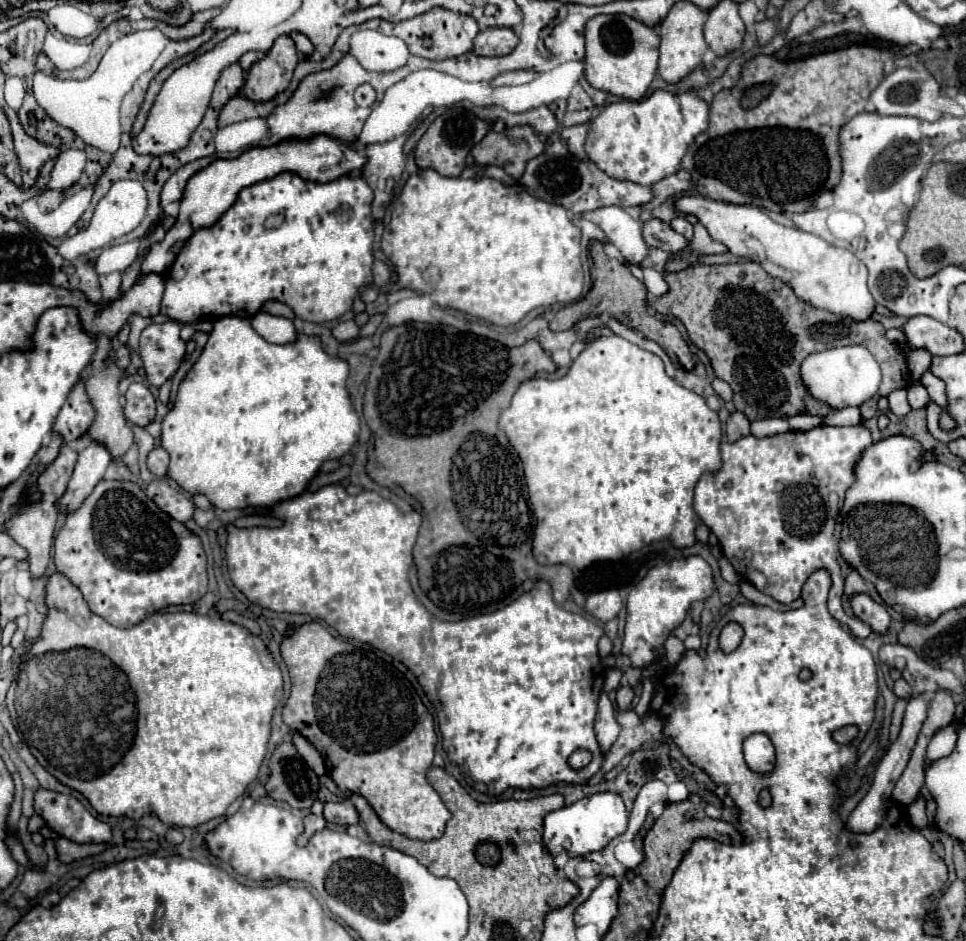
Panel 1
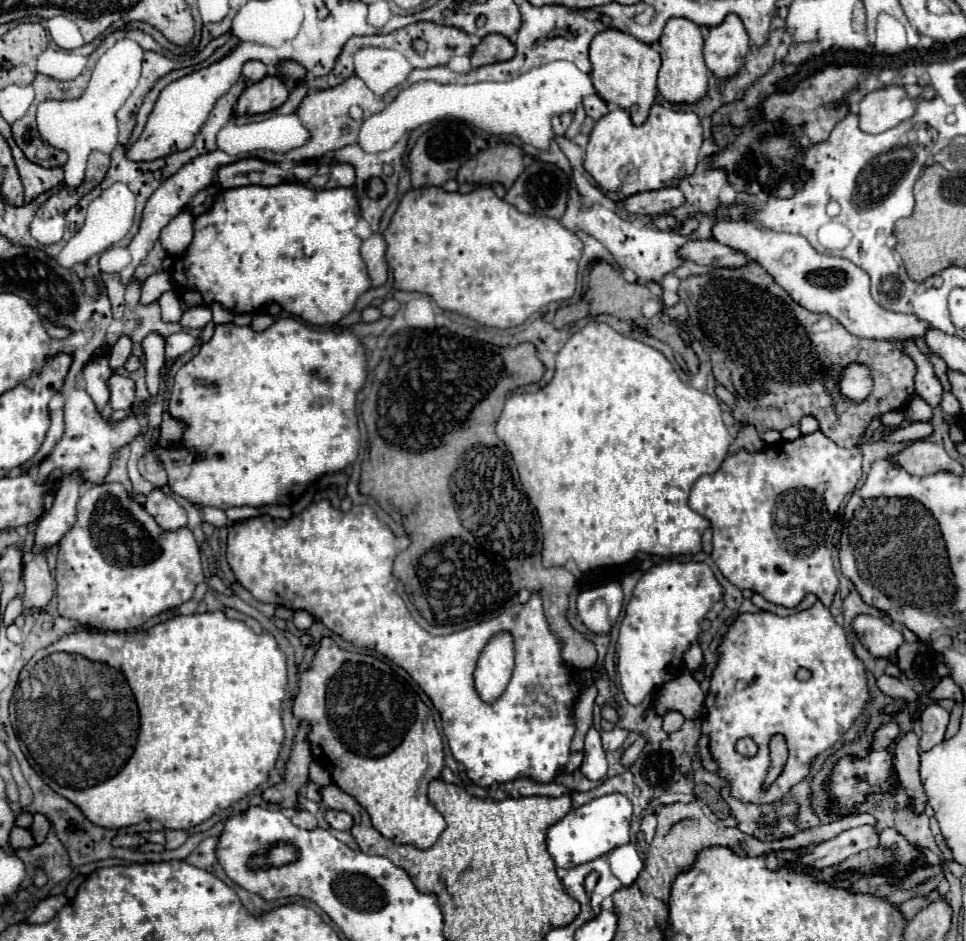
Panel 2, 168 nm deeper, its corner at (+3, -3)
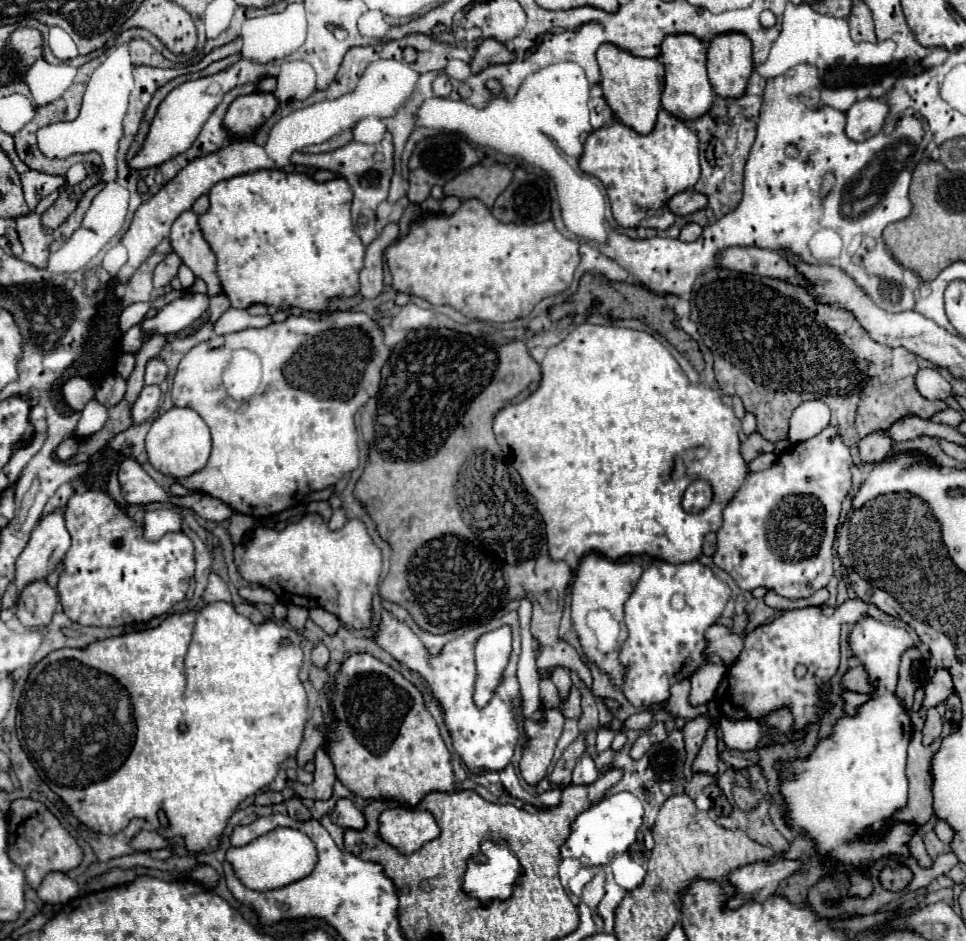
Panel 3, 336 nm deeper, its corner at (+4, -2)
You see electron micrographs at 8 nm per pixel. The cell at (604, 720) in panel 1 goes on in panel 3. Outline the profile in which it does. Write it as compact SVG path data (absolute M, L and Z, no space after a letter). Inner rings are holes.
M582 754L576 762L576 768L572 772L572 784L582 784L582 786L588 786L592 784L596 778L600 776L600 770L596 768L596 762L590 754Z

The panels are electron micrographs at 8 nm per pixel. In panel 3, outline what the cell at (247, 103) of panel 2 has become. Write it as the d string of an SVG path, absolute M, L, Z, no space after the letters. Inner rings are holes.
M252 92L238 96L224 118L228 132L236 132L236 138L250 136L260 124L264 124L276 110L278 100L270 92Z

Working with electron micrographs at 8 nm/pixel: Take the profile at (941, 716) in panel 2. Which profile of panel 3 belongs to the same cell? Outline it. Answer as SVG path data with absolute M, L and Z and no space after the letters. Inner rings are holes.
M930 708L930 710L928 710L926 724L924 724L924 730L922 730L922 736L924 736L924 738L922 738L922 744L924 744L924 746L932 744L932 740L938 738L940 732L942 732L942 718L940 718L940 714L938 714L936 708Z

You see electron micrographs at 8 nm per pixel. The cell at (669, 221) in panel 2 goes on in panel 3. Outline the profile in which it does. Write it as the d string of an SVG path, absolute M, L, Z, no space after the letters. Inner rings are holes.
M658 112L656 126L650 134L638 134L630 126L614 120L606 128L590 132L580 156L580 170L596 176L606 192L616 222L624 228L670 228L674 216L648 216L648 210L662 212L666 200L686 188L692 188L700 178L698 136L682 120L666 112Z

